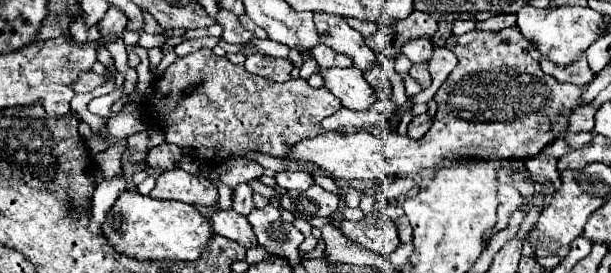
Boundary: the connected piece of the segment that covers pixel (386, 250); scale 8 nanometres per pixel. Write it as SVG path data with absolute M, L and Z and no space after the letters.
M365 213L361 221L341 221L341 231L383 257L389 257L401 245L395 223L385 213Z

